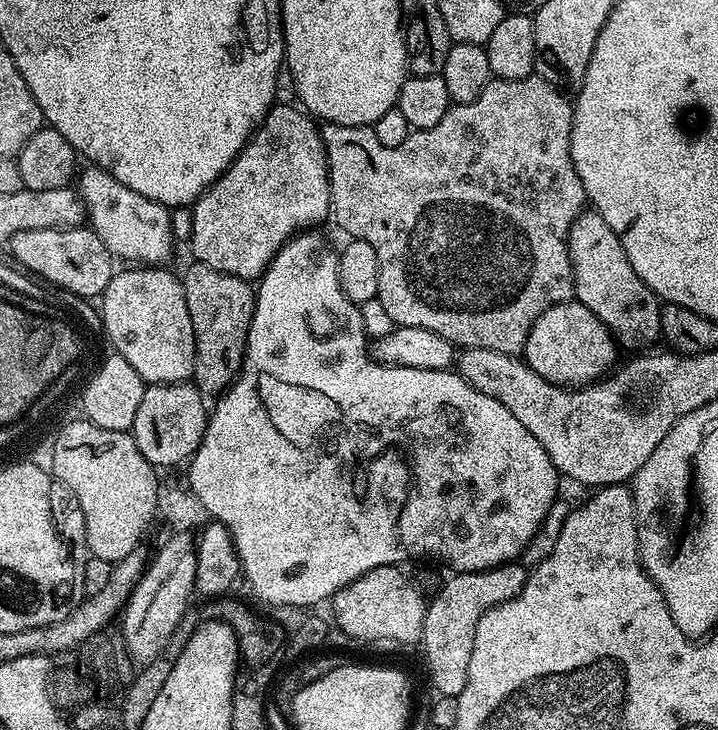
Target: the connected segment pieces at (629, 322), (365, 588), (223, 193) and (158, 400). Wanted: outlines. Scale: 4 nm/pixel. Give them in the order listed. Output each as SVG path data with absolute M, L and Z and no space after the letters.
M596 211L581 212L572 224L568 235L568 253L576 279L575 299L611 330L621 349L644 350L647 344L661 339L661 301L646 286L646 282L634 274L634 266L630 266L630 258L626 258L626 250L622 250L618 234L606 226Z
M378 566L338 590L330 601L336 615L335 627L337 624L356 640L393 640L396 644L412 644L416 640L417 643L424 635L426 596L404 571L400 566Z
M273 103L270 111L264 115L264 121L260 127L253 132L252 137L245 144L240 155L234 158L234 162L216 179L208 191L200 195L200 199L191 205L192 211L192 252L195 263L205 264L214 270L222 270L222 274L234 274L238 278L249 282L259 281L260 277L270 266L272 259L278 254L278 250L284 247L287 240L293 236L305 231L315 229L320 223L330 216L332 203L330 202L330 178L328 177L328 159L324 143L320 137L320 128L317 121L309 113L301 110L299 107L291 108L288 104Z
M192 382L147 385L130 429L138 450L142 450L142 458L160 470L191 461L208 425L210 408L209 405L204 405L204 400L205 393Z

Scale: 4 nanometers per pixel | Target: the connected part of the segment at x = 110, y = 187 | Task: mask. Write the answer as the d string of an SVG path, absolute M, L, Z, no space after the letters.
M88 166L79 173L78 193L80 200L84 204L87 223L92 231L102 238L106 250L110 250L113 257L124 259L124 262L131 262L136 266L164 266L172 256L172 216L173 213L164 205L154 202L150 198L142 198L142 194L137 194L130 190L130 186L122 186L118 178L114 178L103 168Z

